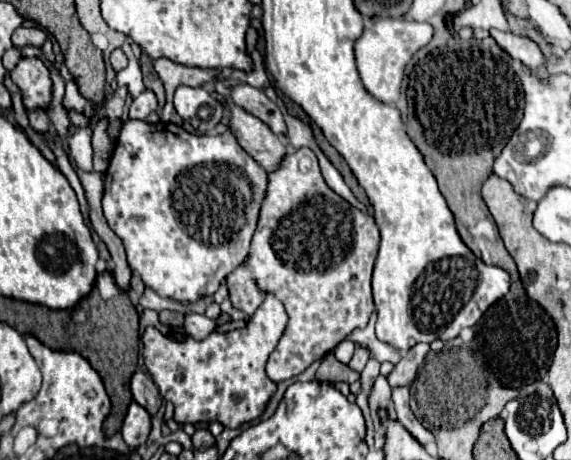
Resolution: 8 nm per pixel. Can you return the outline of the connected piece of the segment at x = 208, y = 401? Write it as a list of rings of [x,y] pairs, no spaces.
[[[267,295],[245,327],[227,333],[213,331],[203,341],[191,337],[173,341],[159,329],[147,327],[141,337],[143,361],[157,383],[161,397],[167,403],[173,403],[175,421],[179,425],[219,421],[227,429],[237,429],[243,423],[259,419],[277,393],[277,383],[267,377],[265,365],[279,343],[287,321],[289,317],[283,303],[275,295]]]

